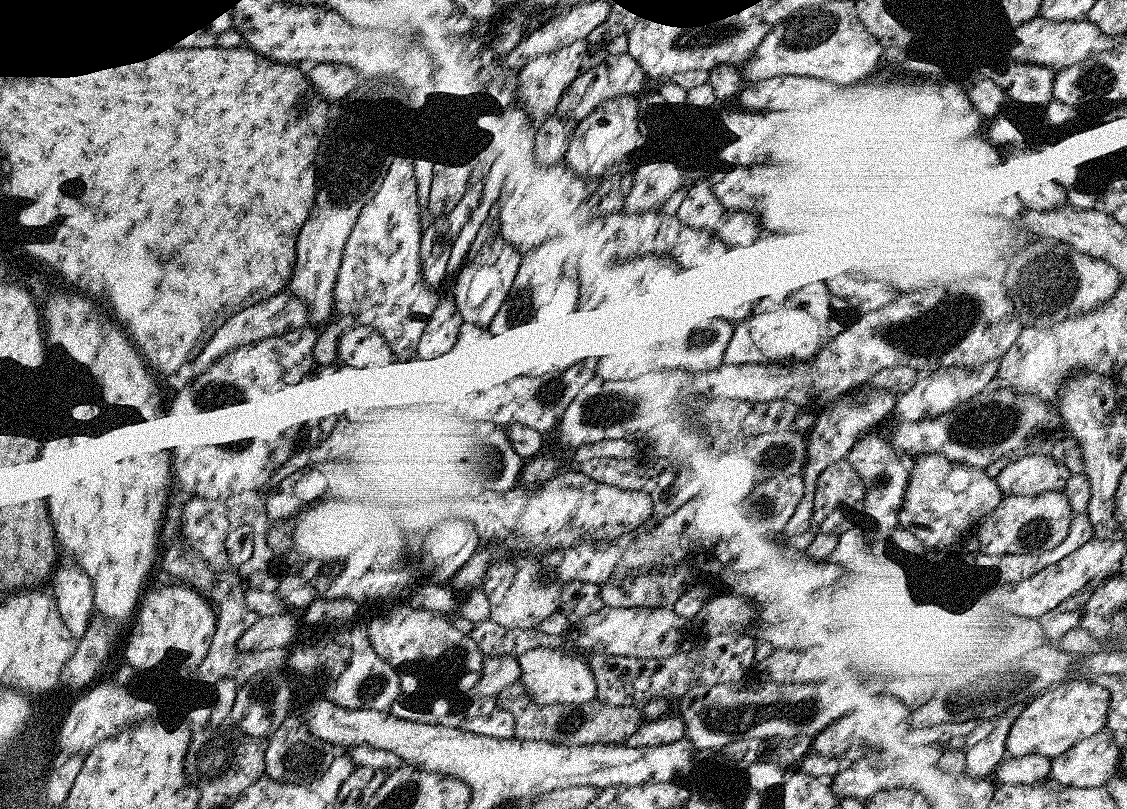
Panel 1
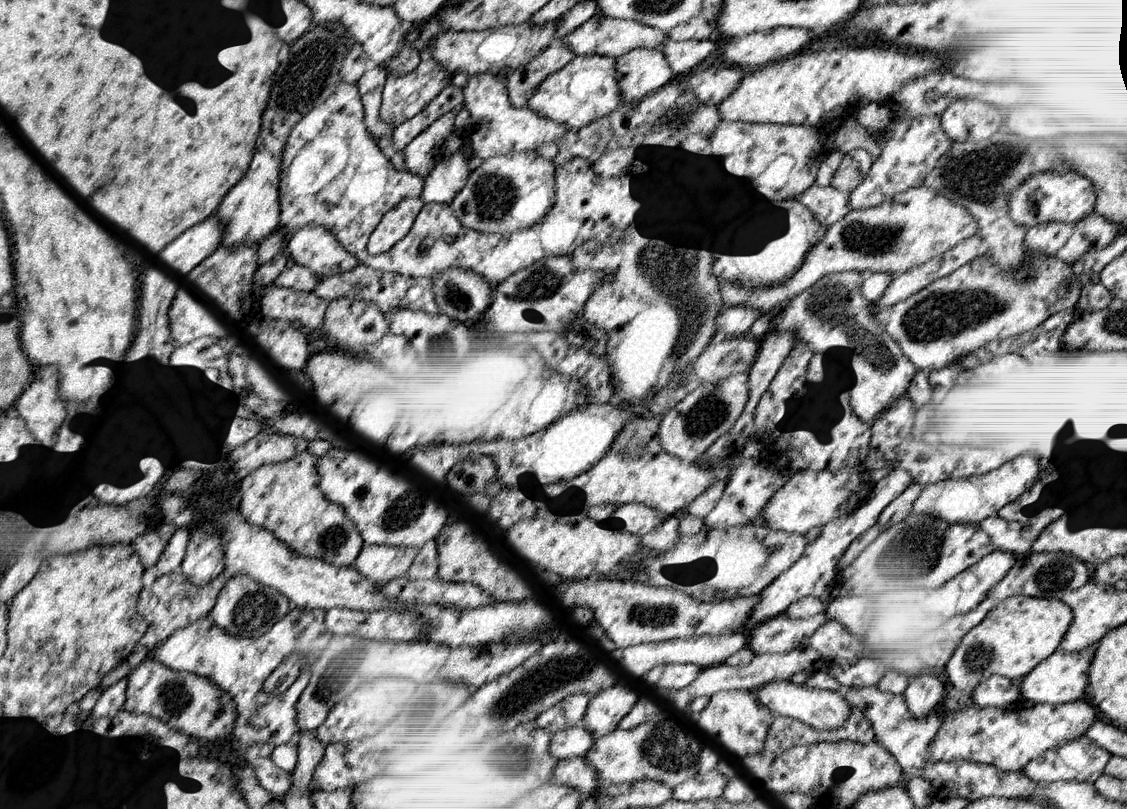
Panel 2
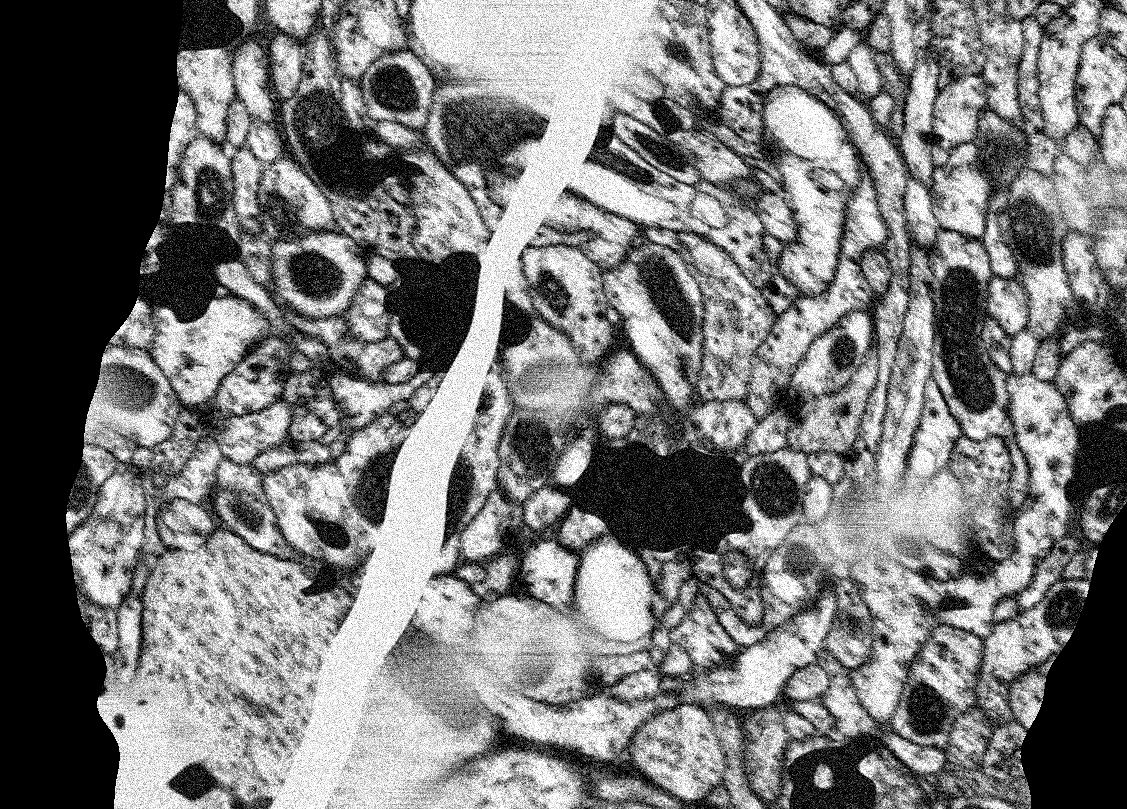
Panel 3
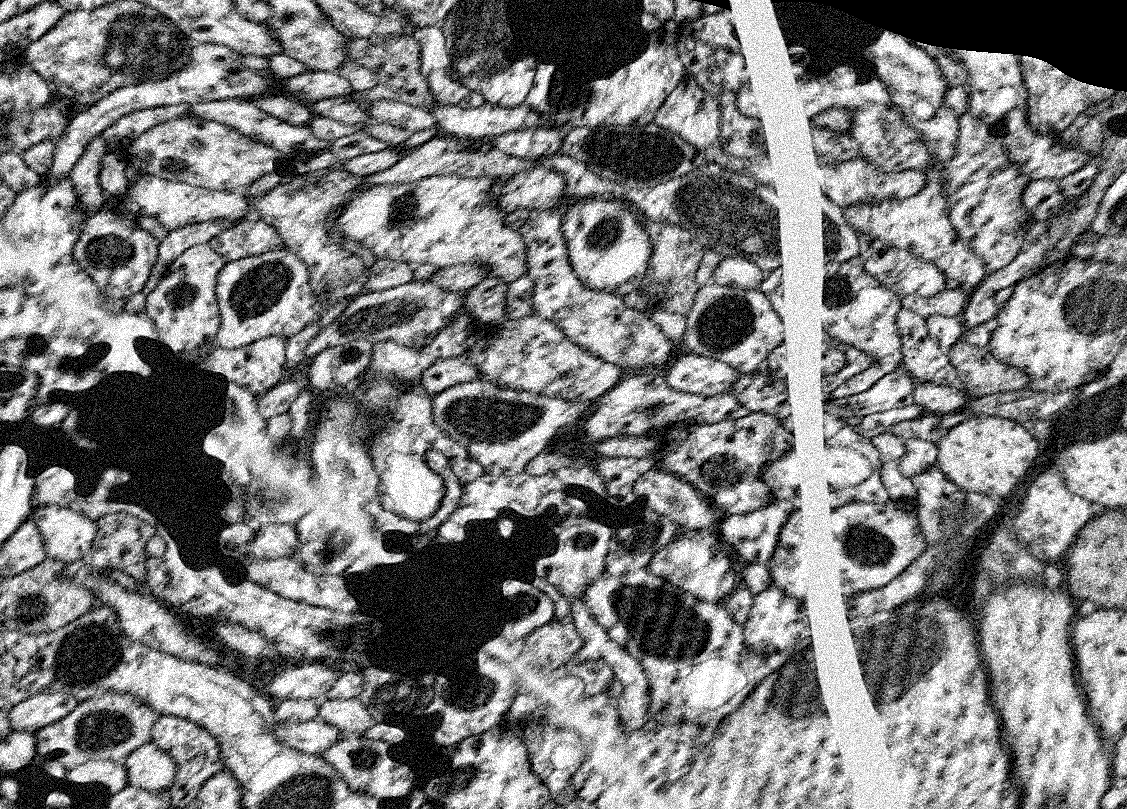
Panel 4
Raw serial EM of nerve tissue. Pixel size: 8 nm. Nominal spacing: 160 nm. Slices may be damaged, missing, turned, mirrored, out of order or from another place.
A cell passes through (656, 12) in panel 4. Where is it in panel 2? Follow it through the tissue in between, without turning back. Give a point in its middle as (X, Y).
(581, 774)

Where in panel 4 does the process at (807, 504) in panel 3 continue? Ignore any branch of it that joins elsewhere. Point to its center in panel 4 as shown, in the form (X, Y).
(742, 272)

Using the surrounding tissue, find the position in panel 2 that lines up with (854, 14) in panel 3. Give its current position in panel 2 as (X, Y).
(852, 615)

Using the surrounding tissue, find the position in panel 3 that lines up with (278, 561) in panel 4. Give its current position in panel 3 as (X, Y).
(373, 46)

